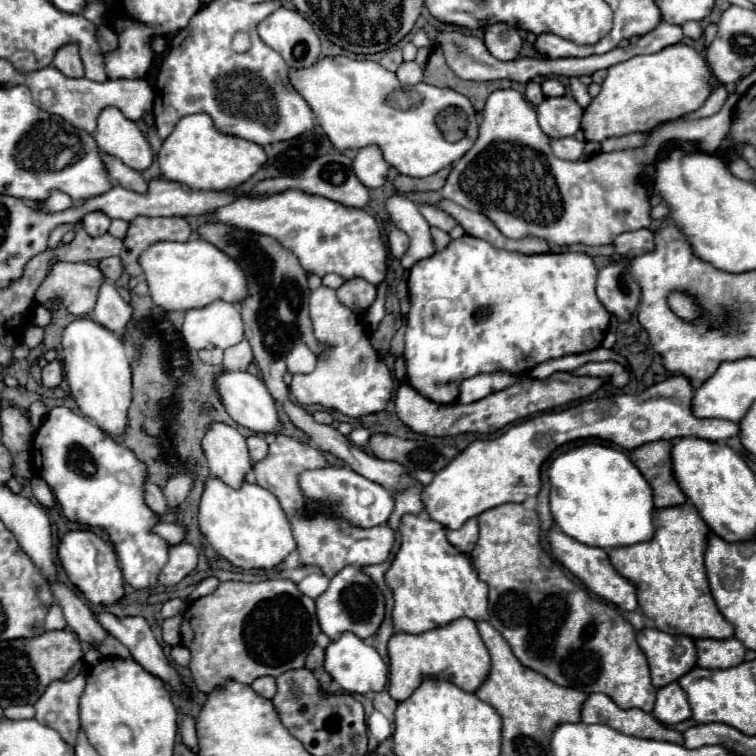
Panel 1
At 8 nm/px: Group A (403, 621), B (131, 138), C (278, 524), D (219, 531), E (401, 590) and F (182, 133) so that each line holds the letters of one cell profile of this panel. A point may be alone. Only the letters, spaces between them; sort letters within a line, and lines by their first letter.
A E
B
C D
F

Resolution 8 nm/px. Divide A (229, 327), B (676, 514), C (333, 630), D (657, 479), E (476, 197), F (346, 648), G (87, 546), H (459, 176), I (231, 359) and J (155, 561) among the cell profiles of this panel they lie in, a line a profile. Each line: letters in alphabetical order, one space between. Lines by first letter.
A
B
C
D
E H
F
G
I
J

